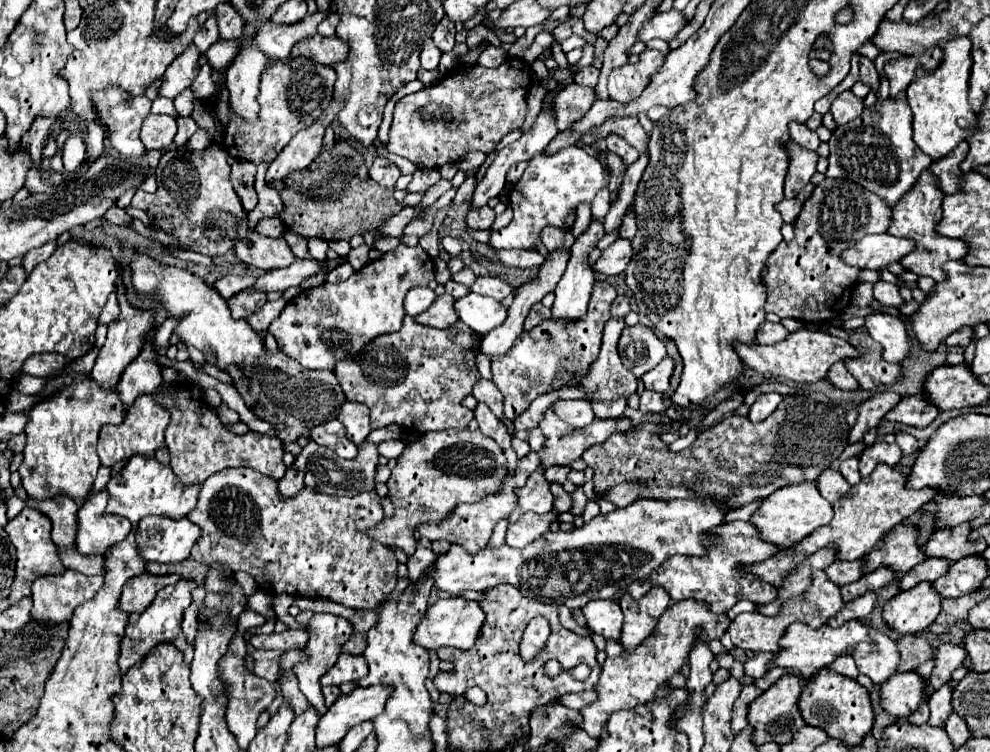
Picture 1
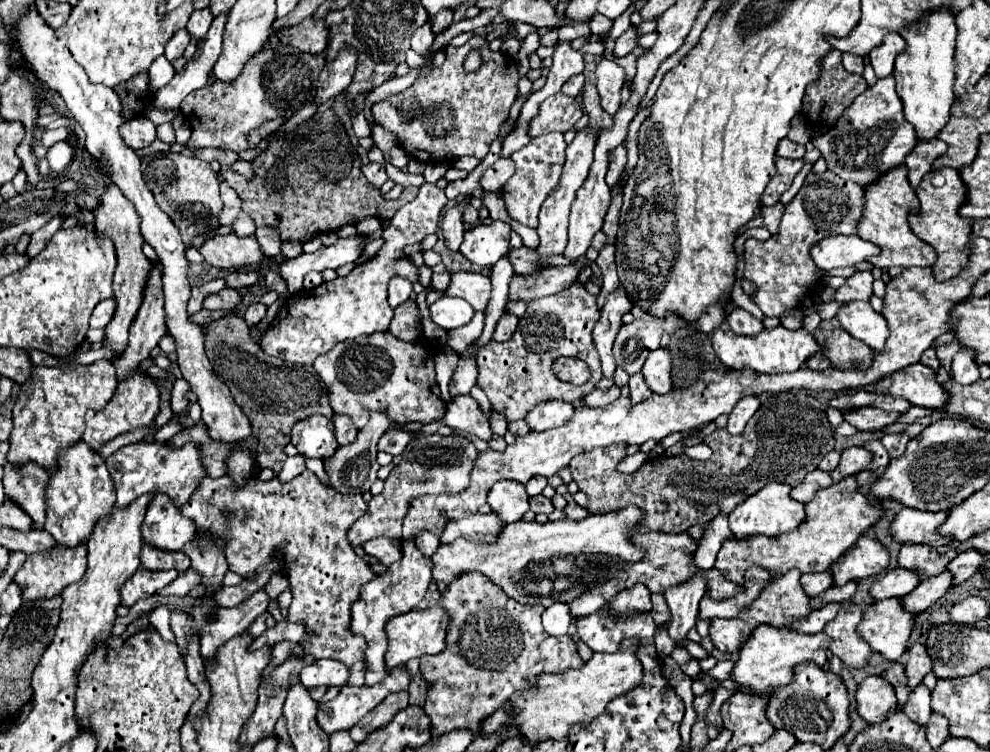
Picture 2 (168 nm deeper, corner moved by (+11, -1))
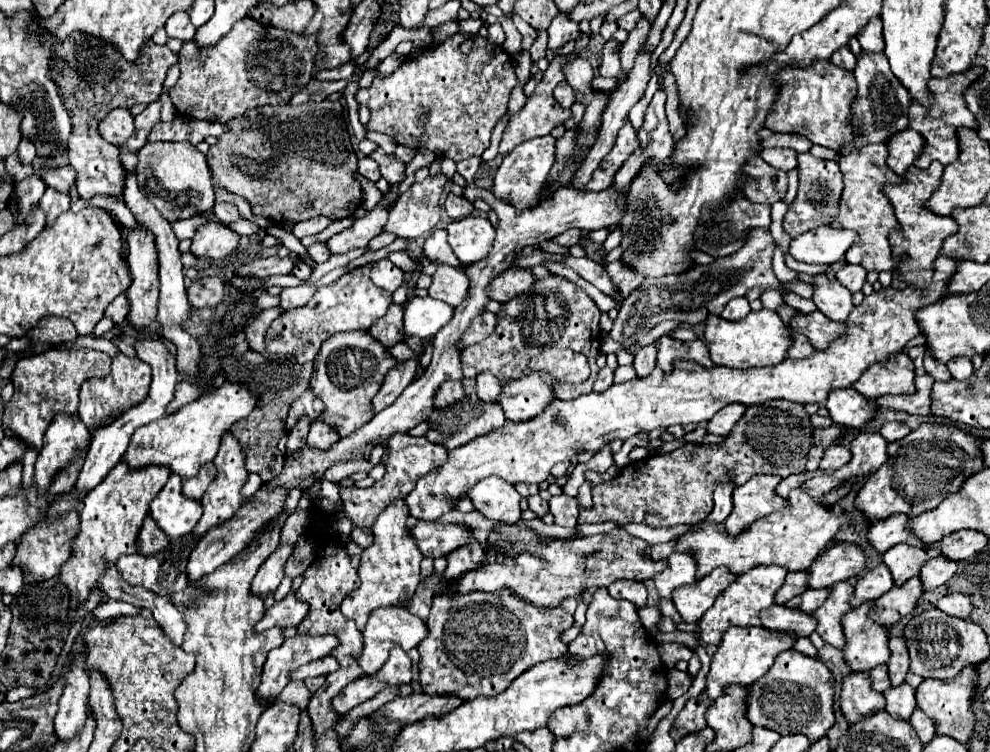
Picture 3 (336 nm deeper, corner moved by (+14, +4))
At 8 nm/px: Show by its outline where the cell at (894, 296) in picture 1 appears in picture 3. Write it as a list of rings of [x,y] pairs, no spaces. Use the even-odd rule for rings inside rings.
[[[846,264],[842,270],[838,270],[838,282],[844,284],[850,292],[860,292],[866,282],[866,270],[862,266]]]

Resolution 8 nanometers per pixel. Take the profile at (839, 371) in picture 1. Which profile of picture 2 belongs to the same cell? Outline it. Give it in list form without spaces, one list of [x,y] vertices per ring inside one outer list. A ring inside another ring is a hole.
[[[817,353],[817,355],[811,355],[809,359],[807,359],[807,363],[805,363],[809,369],[813,369],[813,371],[825,371],[825,369],[829,369],[831,367],[831,363],[829,363],[829,359],[823,355],[823,353]]]

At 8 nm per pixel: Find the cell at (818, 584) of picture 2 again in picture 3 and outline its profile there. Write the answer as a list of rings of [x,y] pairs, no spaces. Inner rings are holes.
[[[788,572],[786,582],[782,590],[778,590],[778,602],[776,604],[786,604],[790,598],[800,596],[804,590],[808,590],[808,572]]]

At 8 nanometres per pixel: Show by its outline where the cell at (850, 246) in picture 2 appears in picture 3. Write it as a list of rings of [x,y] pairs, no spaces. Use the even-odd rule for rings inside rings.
[[[820,226],[794,238],[790,244],[790,254],[808,264],[832,264],[844,260],[846,250],[856,242],[858,232],[854,230]]]

